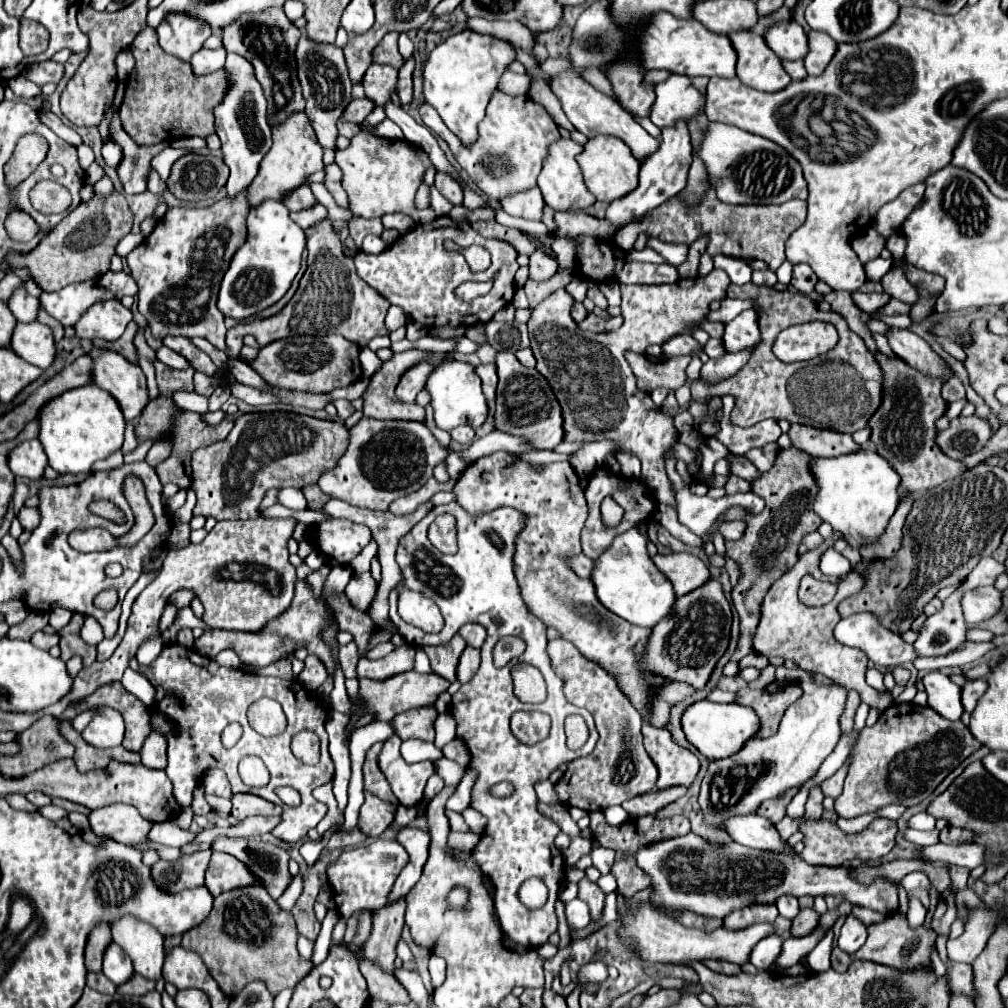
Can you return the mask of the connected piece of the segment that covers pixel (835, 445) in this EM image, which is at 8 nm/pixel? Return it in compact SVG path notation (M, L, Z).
M792 425L788 433L790 433L794 447L814 457L836 457L836 455L852 453L858 449L858 445L852 441L850 435L838 433L832 429L814 429L814 427Z

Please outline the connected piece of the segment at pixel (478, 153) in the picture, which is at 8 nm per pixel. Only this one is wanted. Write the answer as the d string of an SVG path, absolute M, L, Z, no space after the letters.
M500 89L492 93L492 99L486 107L486 117L478 125L480 139L472 147L464 147L460 139L454 137L454 133L438 117L436 109L428 103L420 107L420 117L430 131L434 131L448 143L454 159L470 175L476 187L494 201L500 201L504 195L510 195L514 191L534 187L536 177L542 169L542 161L548 153L548 145L560 137L558 125L540 103L532 101L530 97L512 97Z

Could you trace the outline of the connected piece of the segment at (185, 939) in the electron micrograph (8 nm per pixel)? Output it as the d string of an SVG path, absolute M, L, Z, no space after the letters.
M252 885L218 895L212 913L198 927L184 933L180 945L202 957L210 975L228 997L240 993L242 987L254 979L266 981L268 991L278 995L286 987L294 989L312 969L312 963L298 955L296 939L294 917L282 911L264 887Z

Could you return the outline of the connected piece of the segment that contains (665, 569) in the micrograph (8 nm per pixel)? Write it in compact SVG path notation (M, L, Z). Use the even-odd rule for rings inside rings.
M690 553L654 555L652 561L668 577L678 597L686 595L690 589L704 585L710 579L710 571L704 565L704 561Z

